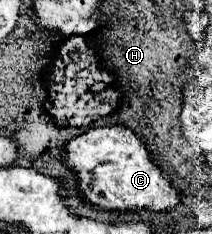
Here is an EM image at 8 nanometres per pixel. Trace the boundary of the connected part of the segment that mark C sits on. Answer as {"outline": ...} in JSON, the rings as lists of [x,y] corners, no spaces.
{"outline":[[[120,123],[108,127],[94,127],[66,143],[64,161],[76,171],[78,187],[84,201],[100,209],[164,211],[168,207],[176,207],[182,201],[182,191],[176,189],[170,177],[152,161],[142,137],[138,137],[132,129]]]}

